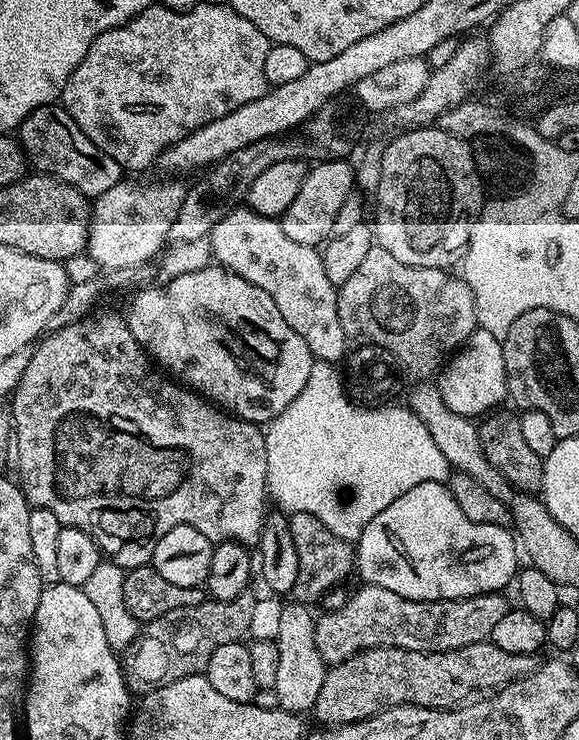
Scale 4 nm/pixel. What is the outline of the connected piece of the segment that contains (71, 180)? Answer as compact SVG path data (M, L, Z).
M59 103L47 104L31 112L19 126L18 139L20 147L26 153L27 163L31 167L33 164L33 169L39 170L41 173L48 173L49 176L54 176L62 182L76 187L87 198L106 194L106 190L110 190L110 186L121 183L122 169L120 164L114 162L114 158L110 158L110 154L98 150L98 146L94 146L94 142L90 142L90 138L86 138L86 134L82 134L82 130L78 130L78 122L74 122L74 118L70 118L68 111Z

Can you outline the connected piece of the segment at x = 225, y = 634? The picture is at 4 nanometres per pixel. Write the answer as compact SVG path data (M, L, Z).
M247 592L228 601L206 598L197 607L170 610L160 618L147 621L135 642L122 652L124 681L128 683L128 691L136 694L149 686L178 682L178 678L207 673L210 658L214 658L214 650L218 650L218 646L239 644L246 638L244 636L256 614L253 594Z

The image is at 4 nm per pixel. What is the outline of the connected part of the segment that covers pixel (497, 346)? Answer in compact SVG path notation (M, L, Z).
M477 327L476 331L445 363L438 376L438 387L442 394L442 402L454 414L462 414L469 418L480 418L499 409L508 395L508 379L506 378L506 358L501 337L490 334L486 329Z

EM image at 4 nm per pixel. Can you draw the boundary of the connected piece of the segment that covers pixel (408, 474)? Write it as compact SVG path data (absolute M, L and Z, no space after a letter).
M316 360L310 370L310 378L306 378L306 386L302 386L302 394L298 394L298 398L294 398L294 402L290 402L290 406L286 406L286 410L282 410L267 425L264 432L264 441L266 442L266 462L268 463L268 489L274 504L276 500L277 506L280 507L277 509L288 514L293 512L314 514L314 518L318 518L322 522L322 526L326 526L326 530L338 534L338 538L355 542L359 540L360 531L368 525L370 518L382 514L382 510L386 510L386 506L390 506L390 502L394 502L394 498L406 494L406 490L410 490L422 482L447 481L450 476L450 465L446 454L442 454L442 450L438 450L437 443L430 436L430 430L426 430L424 423L412 413L411 407L372 409L359 408L358 405L351 404L348 401L347 394L344 393L344 384L340 381L340 370L337 365L330 362Z

